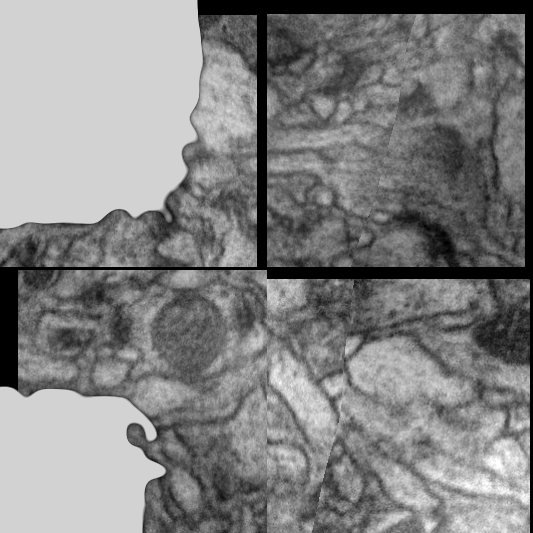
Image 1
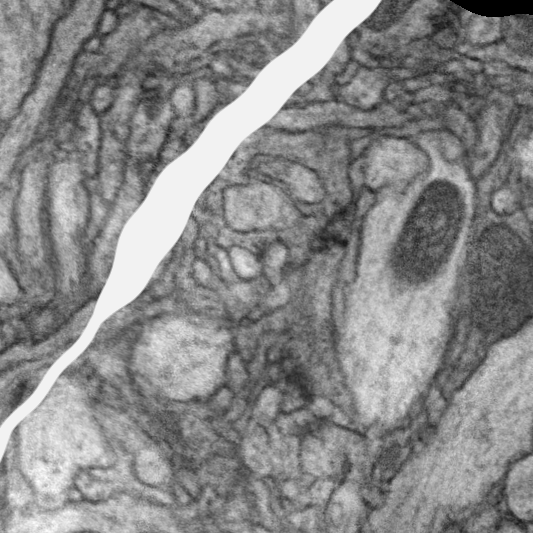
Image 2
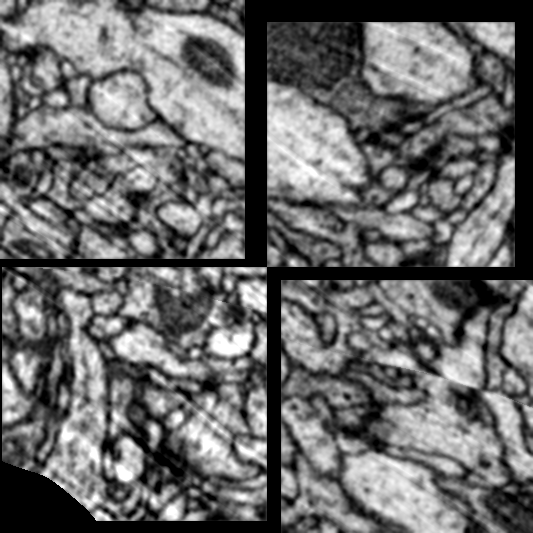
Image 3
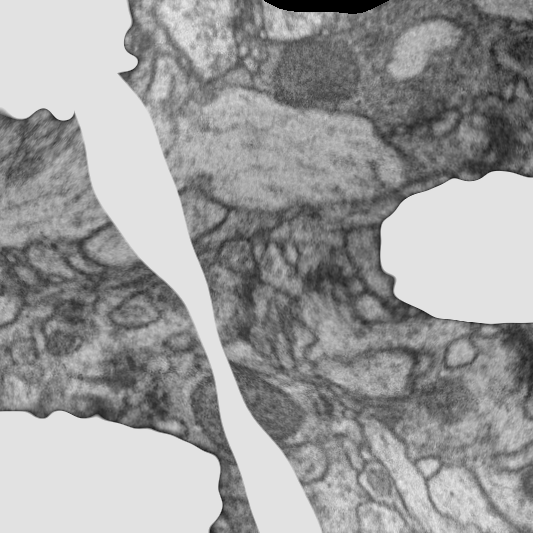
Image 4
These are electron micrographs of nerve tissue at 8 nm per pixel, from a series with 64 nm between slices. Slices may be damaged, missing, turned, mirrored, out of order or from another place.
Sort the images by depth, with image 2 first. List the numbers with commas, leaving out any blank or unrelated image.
2, 3, 1, 4

